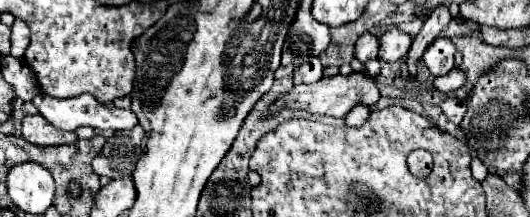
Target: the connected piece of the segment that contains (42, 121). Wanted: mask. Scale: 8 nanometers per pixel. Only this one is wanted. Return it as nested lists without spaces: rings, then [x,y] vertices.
[[[34,114],[26,116],[22,120],[22,136],[38,146],[60,146],[60,144],[72,144],[78,140],[76,132],[64,132],[52,126],[44,116]]]

